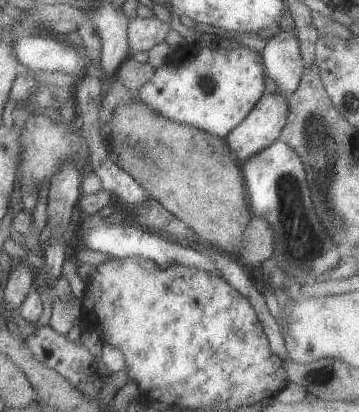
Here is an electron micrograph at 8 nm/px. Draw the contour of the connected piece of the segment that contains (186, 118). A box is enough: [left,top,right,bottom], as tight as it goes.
[136,44,266,139]

